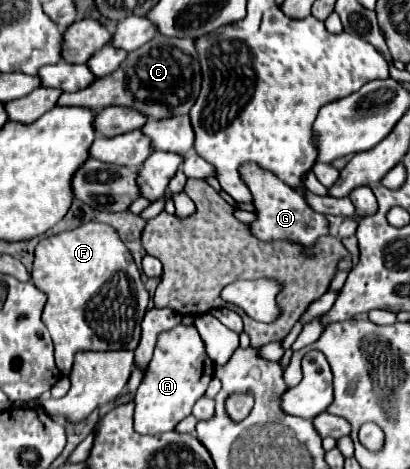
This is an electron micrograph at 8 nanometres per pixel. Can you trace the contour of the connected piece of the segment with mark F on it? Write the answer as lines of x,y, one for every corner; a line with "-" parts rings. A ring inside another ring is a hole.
84,223
72,231
64,231
52,237
42,239
36,245
36,259
32,269
32,283
48,295
42,321
46,323
52,341
56,367
62,375
72,371
74,355
80,351
108,351
116,349
110,343
116,341
138,341
140,339
140,323
148,305
148,291
140,279
140,271
124,247
120,237
110,225
104,223

